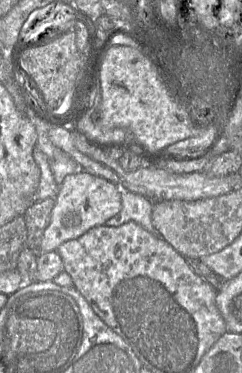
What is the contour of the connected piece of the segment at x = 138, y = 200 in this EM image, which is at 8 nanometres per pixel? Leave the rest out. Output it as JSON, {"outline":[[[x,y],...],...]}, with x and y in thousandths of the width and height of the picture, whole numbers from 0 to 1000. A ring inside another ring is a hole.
{"outline":[[[500,515],[504,558],[471,582],[446,587],[430,603],[488,609],[512,598],[550,592],[624,625],[649,641],[674,641],[665,625],[636,609],[628,598],[628,547],[612,531],[537,515]]]}

